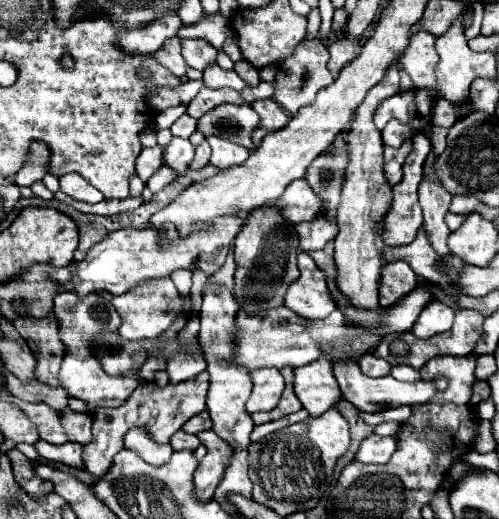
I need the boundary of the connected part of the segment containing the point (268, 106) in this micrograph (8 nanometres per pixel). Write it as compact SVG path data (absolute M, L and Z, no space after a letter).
M273 99L255 101L251 107L253 107L253 109L259 113L259 117L261 117L259 129L251 135L253 141L255 141L255 145L259 145L261 139L263 139L267 133L273 133L273 131L283 129L283 127L287 125L287 121L289 121L289 115L285 113L285 109L283 109L279 103L275 103Z

